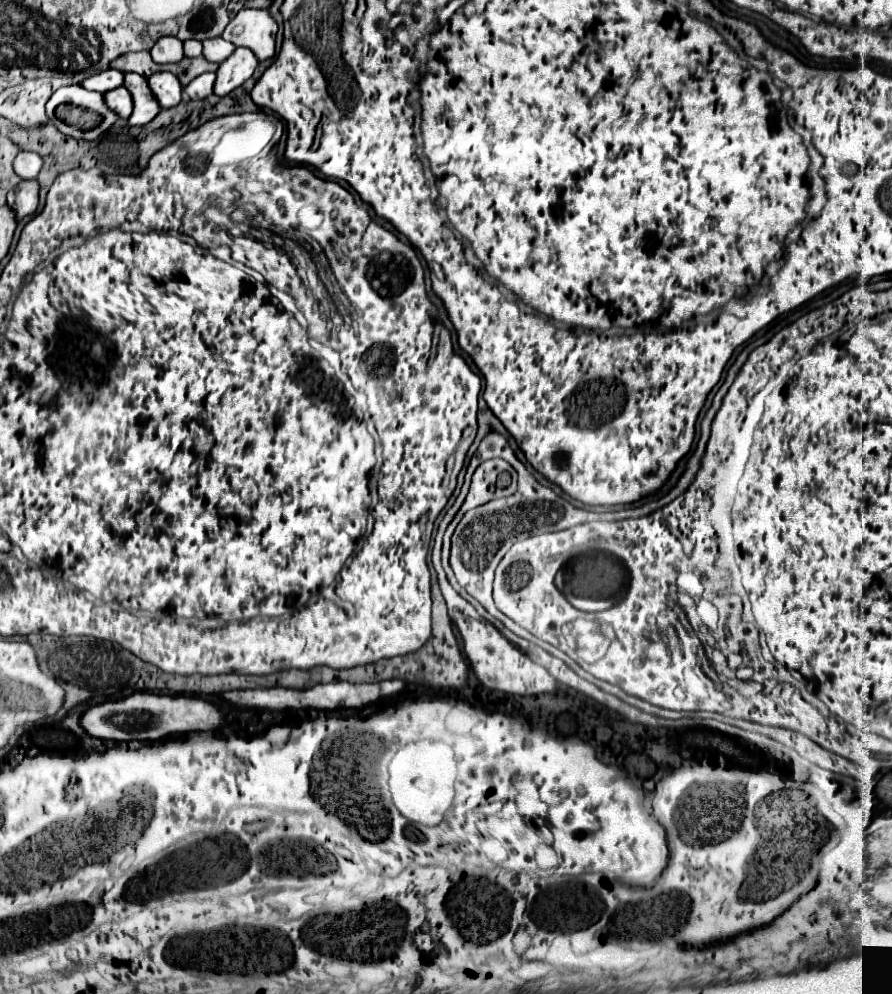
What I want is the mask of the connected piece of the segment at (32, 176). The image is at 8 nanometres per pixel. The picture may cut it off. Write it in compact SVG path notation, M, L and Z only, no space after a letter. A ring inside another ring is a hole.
M20 152L14 160L14 172L22 178L22 180L36 180L40 170L44 166L44 160L40 154L34 152Z

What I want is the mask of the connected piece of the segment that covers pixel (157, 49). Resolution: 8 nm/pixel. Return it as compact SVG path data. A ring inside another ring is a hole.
M164 36L154 44L150 54L152 54L154 62L158 62L158 64L180 62L184 58L184 42L174 36Z

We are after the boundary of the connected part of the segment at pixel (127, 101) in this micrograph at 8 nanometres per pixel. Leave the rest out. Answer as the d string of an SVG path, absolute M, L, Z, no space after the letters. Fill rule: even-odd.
M124 86L106 92L104 98L106 98L108 108L114 110L120 118L124 118L124 120L130 118L130 114L132 114L132 94L128 94L128 90L124 90Z

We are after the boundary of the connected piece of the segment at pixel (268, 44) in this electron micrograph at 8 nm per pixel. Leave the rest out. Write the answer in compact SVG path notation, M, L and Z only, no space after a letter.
M244 8L226 26L222 38L236 46L250 48L260 60L268 60L276 54L276 32L278 22L268 8Z

